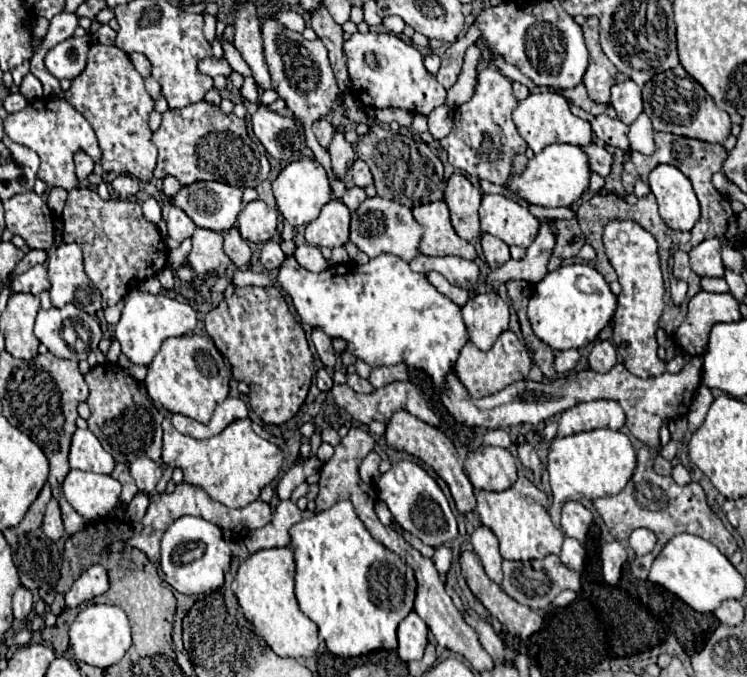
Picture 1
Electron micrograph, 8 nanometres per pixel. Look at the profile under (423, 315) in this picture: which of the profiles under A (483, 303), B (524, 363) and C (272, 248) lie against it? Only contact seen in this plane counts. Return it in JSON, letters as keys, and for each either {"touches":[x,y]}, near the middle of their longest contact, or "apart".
{"A":{"touches":[464,323]},"B":{"touches":[459,355]},"C":{"touches":[281,263]}}

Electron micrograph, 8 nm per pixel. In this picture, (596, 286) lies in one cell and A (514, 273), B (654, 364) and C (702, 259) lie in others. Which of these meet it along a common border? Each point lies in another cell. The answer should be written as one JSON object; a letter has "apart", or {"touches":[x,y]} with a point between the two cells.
{"A":{"touches":[542,278]},"B":{"touches":[615,308]},"C":"apart"}

